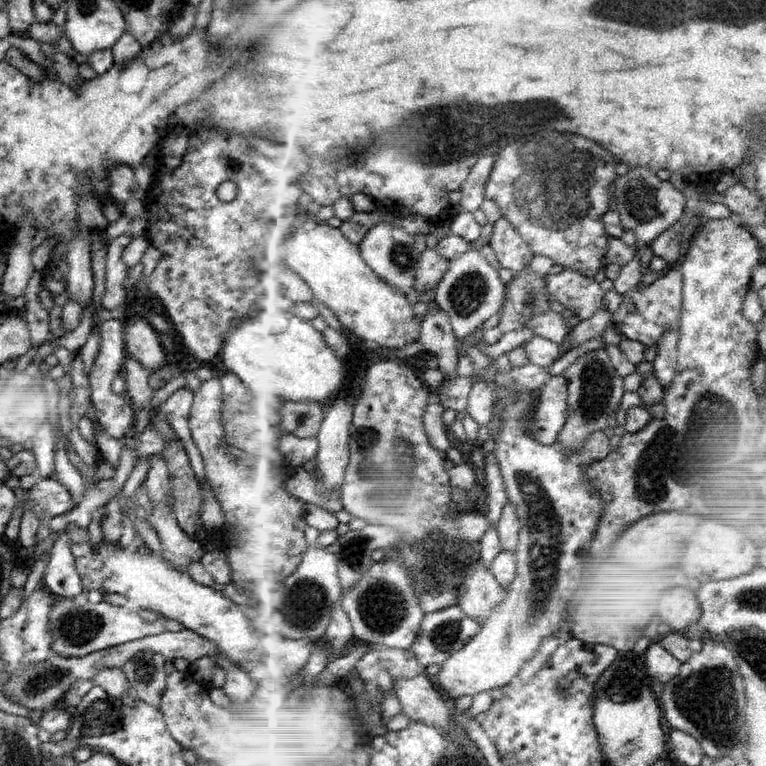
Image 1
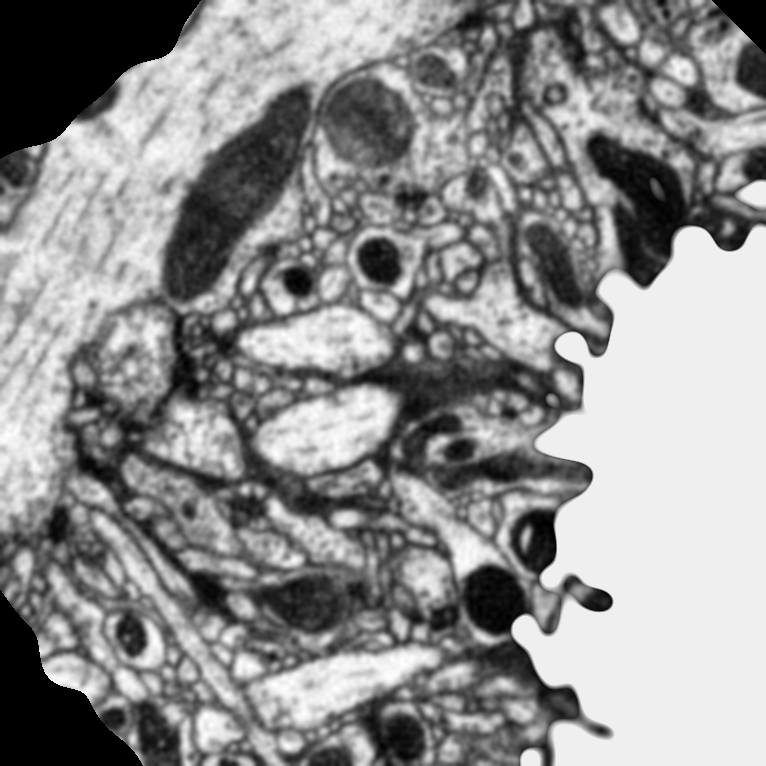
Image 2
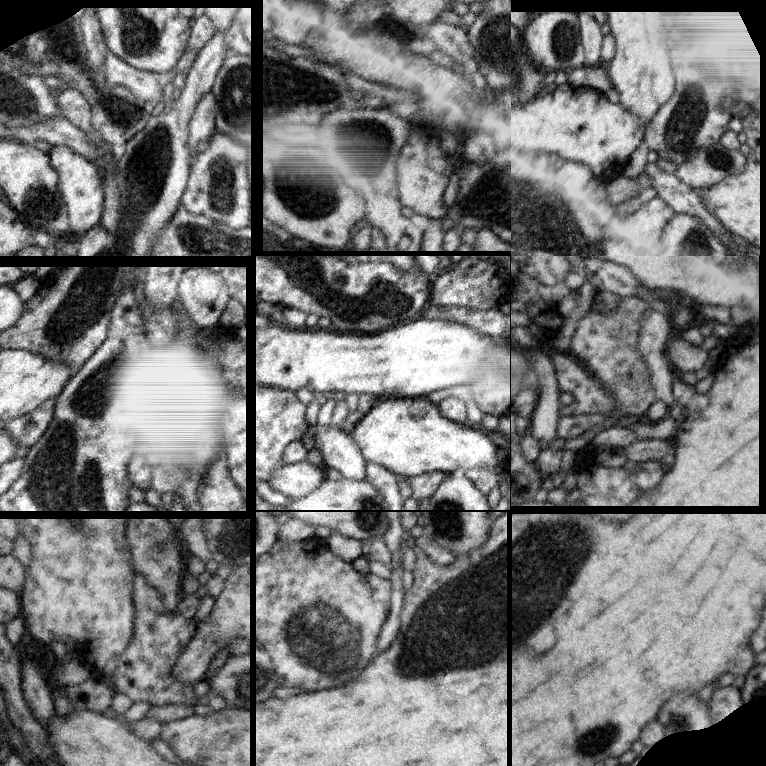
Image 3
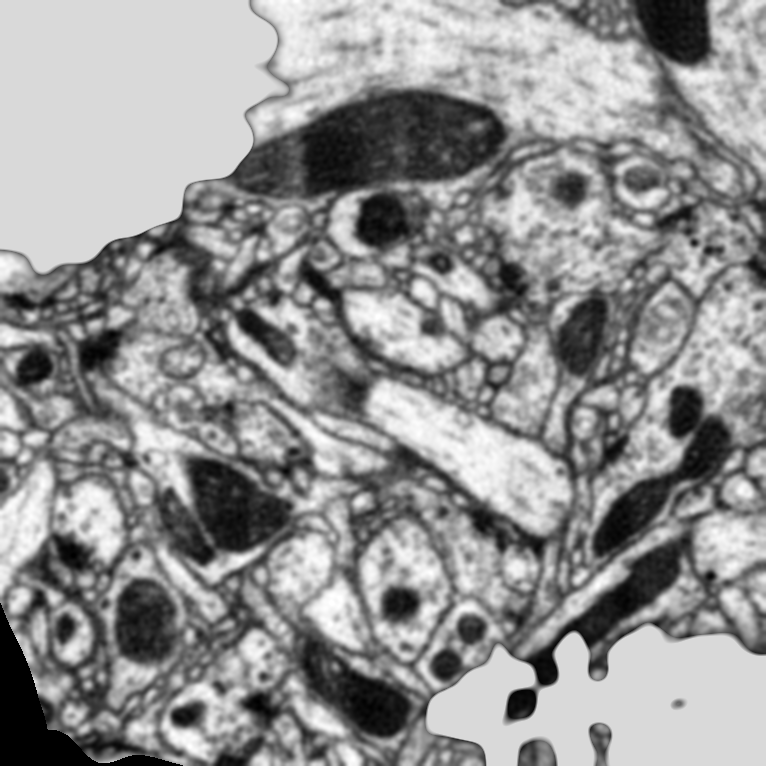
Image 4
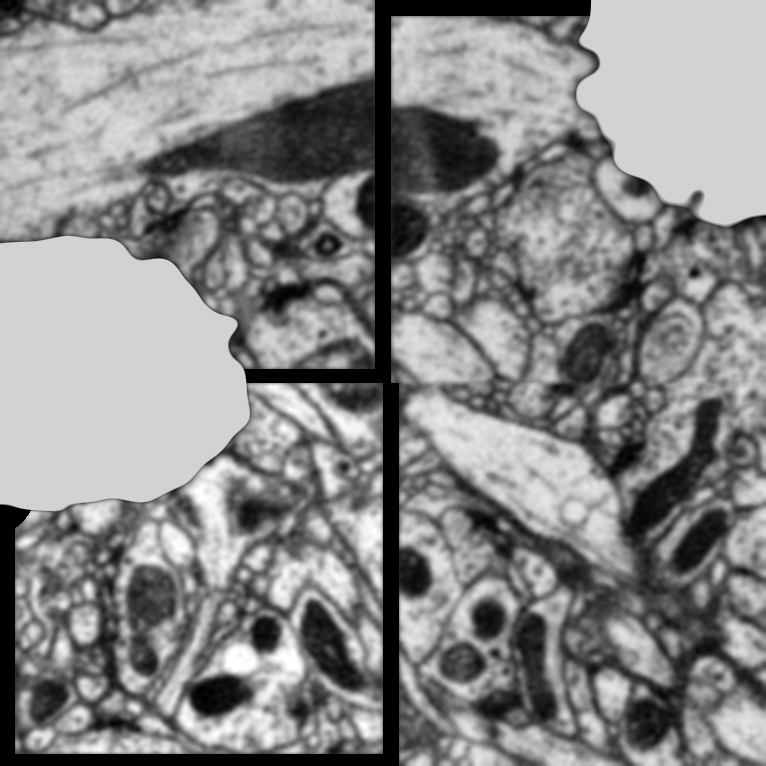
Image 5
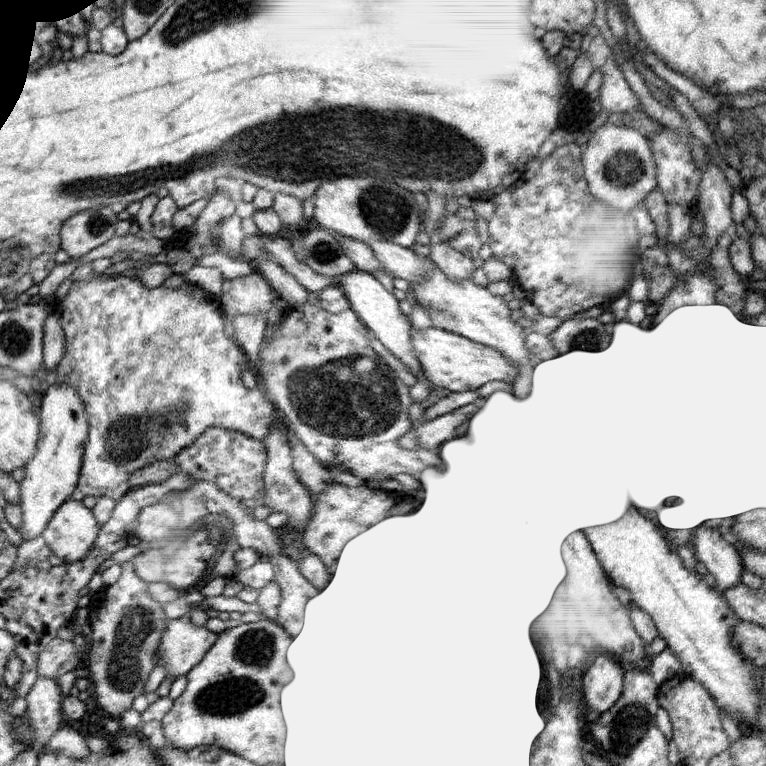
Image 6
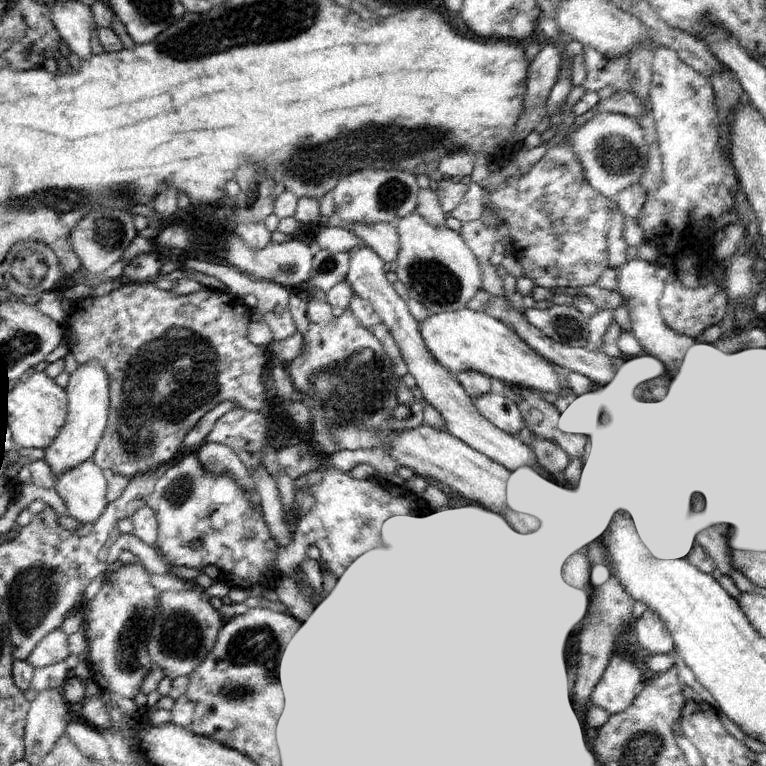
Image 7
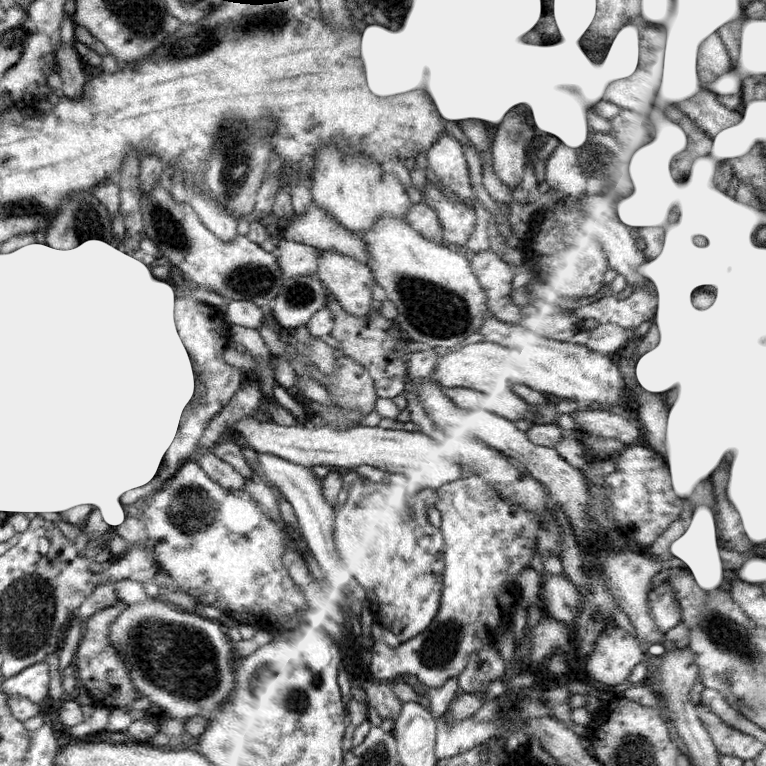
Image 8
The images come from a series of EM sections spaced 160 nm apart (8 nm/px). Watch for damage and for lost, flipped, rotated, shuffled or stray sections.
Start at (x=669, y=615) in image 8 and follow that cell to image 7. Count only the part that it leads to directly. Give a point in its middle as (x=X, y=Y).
(x=648, y=631)

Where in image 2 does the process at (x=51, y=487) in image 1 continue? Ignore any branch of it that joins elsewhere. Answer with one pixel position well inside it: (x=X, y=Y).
(x=249, y=665)

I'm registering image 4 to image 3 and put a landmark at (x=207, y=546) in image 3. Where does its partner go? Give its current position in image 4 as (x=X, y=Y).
(x=615, y=317)

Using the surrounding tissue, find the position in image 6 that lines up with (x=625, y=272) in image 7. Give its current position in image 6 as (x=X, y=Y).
(x=636, y=280)

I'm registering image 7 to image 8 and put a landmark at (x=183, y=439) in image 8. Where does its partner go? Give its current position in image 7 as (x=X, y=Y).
(x=191, y=421)

